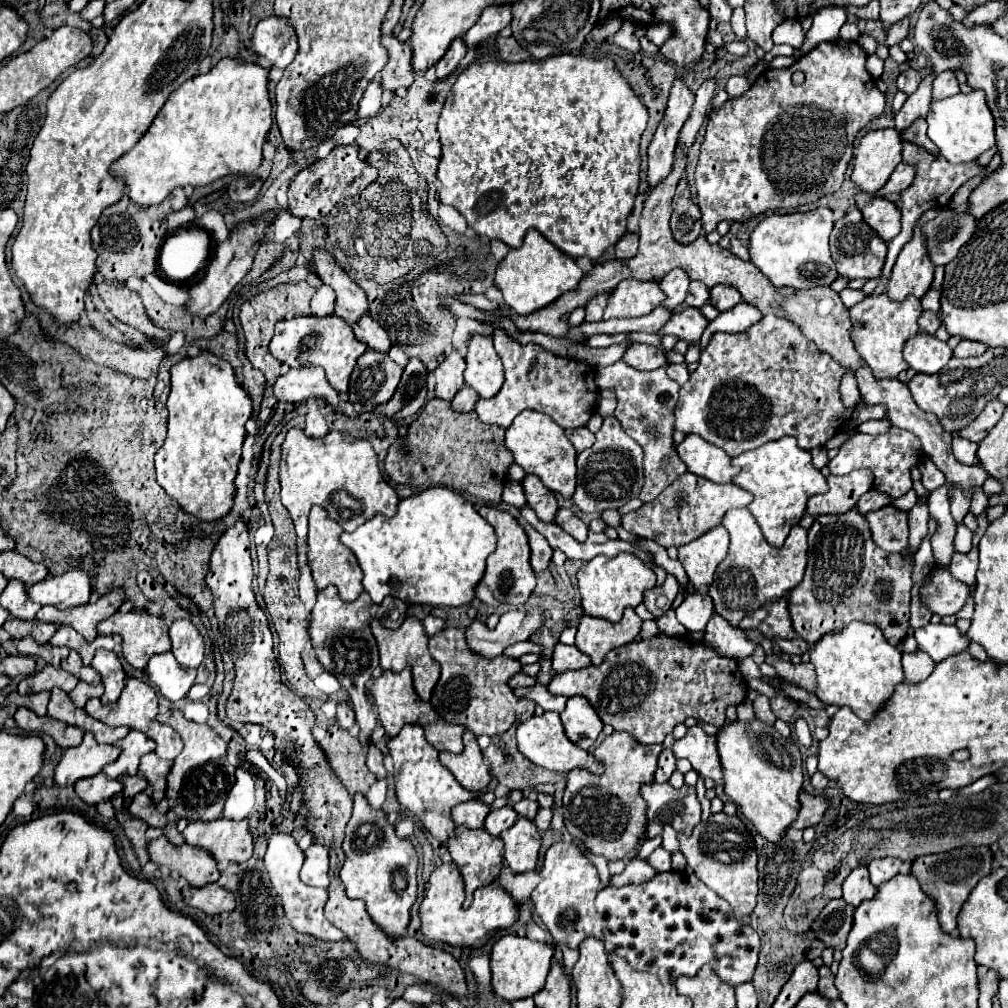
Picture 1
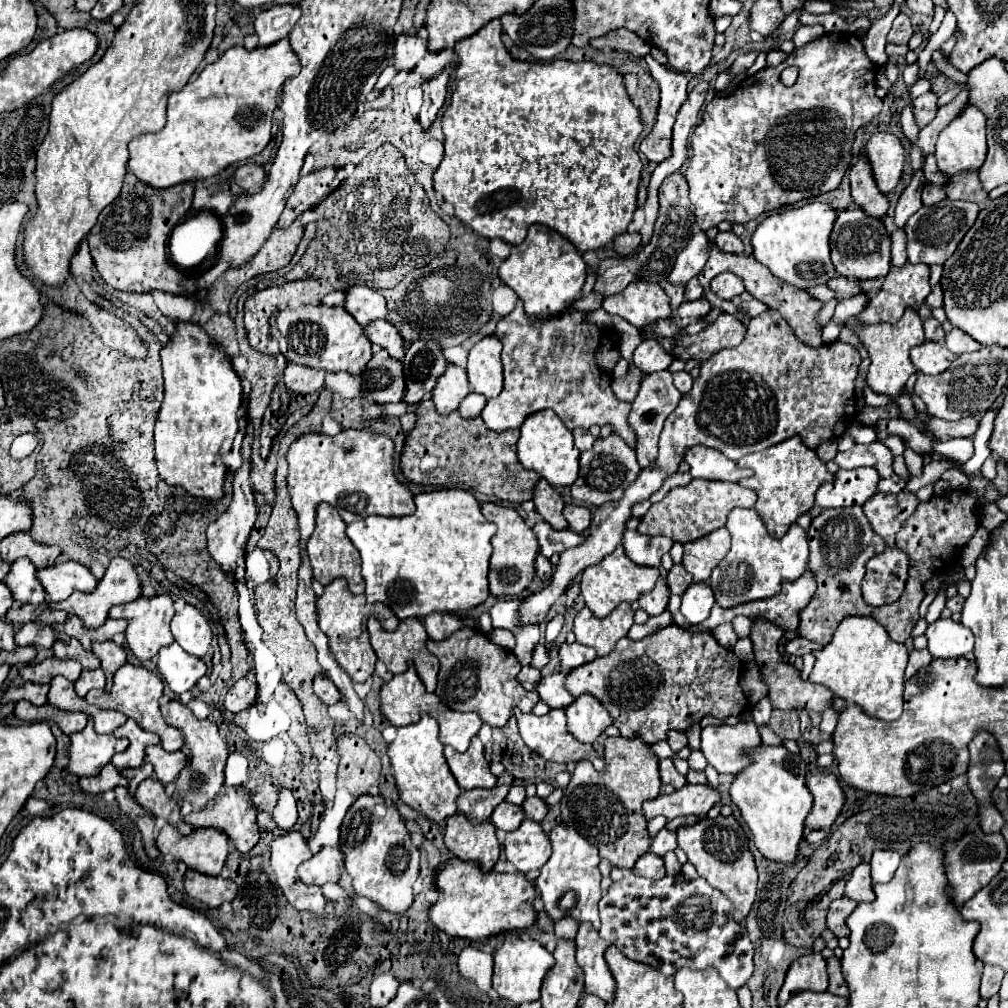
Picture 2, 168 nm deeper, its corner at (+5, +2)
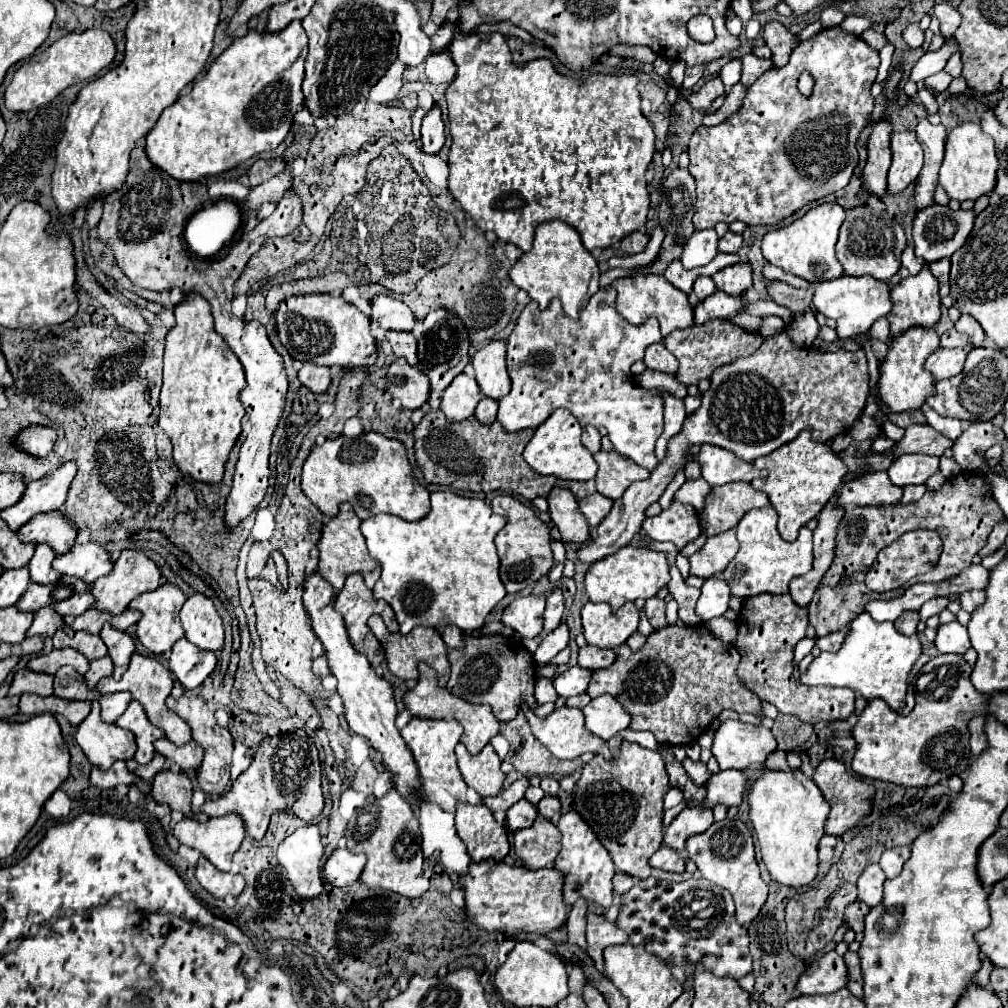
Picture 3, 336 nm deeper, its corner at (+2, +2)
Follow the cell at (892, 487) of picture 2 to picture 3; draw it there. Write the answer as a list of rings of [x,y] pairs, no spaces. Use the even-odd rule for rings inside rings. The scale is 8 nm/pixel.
[[[909,454],[897,458],[887,472],[893,484],[909,486],[909,484],[925,484],[925,480],[933,476],[937,468],[939,468],[939,458],[925,454]]]

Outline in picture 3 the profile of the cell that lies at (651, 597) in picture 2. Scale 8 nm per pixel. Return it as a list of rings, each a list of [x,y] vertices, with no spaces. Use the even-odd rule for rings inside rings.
[[[659,598],[647,600],[647,604],[645,604],[645,614],[647,614],[647,620],[651,622],[651,626],[653,626],[655,630],[667,626],[667,620],[665,620],[665,600],[659,600]]]

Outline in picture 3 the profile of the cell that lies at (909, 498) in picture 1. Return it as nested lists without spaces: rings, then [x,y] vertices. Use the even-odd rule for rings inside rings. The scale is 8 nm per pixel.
[[[991,422],[969,424],[963,436],[953,444],[953,452],[955,452],[953,458],[963,470],[977,470],[981,466],[987,466],[983,452],[987,452],[993,444],[1003,440],[1005,440],[1003,430],[993,426]]]

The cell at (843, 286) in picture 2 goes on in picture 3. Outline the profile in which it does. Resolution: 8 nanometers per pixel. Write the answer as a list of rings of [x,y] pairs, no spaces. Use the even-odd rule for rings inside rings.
[[[841,276],[841,278],[817,284],[813,304],[821,314],[837,322],[835,332],[839,338],[851,338],[851,336],[869,332],[869,328],[877,318],[887,316],[891,312],[893,302],[889,292],[891,292],[889,286],[873,276]]]

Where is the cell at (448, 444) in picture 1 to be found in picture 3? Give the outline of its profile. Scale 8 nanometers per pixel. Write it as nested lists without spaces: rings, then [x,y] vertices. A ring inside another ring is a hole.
[[[433,410],[425,414],[425,418],[415,428],[415,458],[419,468],[423,470],[423,476],[431,484],[451,486],[455,490],[463,492],[505,492],[513,496],[523,496],[525,500],[533,500],[537,496],[549,496],[549,490],[555,486],[555,476],[543,476],[529,468],[529,464],[523,460],[523,450],[527,442],[533,438],[533,430],[519,430],[519,432],[507,432],[501,424],[493,422],[491,426],[481,424],[475,416],[471,416],[465,422],[449,422],[441,410]]]

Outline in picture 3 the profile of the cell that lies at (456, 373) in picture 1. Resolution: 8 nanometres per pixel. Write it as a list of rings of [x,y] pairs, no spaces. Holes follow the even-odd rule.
[[[459,374],[451,382],[451,386],[443,392],[441,410],[449,418],[449,422],[463,422],[469,416],[473,416],[481,398],[483,398],[481,388],[475,382],[475,378],[467,374]]]

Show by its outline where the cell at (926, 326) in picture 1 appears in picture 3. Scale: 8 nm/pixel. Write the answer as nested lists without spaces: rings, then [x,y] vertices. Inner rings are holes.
[[[949,330],[941,336],[941,346],[943,348],[967,348],[971,350],[973,344],[971,344],[971,338],[967,334],[961,334],[957,330]]]

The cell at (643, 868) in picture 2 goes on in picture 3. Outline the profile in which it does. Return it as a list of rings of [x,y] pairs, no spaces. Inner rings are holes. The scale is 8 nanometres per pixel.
[[[661,846],[651,856],[649,862],[651,862],[651,866],[667,870],[667,872],[685,872],[685,858],[677,850],[673,850],[669,846]]]

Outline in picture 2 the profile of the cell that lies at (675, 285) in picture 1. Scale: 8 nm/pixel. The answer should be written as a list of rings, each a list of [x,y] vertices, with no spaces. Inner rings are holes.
[[[696,232],[690,238],[688,246],[678,254],[676,264],[674,264],[672,272],[668,274],[668,282],[678,286],[678,284],[686,284],[690,278],[694,278],[704,268],[708,250],[710,250],[710,242],[708,242],[706,234]]]

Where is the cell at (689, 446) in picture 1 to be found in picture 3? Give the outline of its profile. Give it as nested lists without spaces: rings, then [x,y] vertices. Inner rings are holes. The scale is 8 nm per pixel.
[[[703,444],[697,460],[701,464],[703,478],[711,486],[723,486],[723,484],[737,482],[737,480],[751,482],[753,478],[759,476],[759,472],[753,468],[753,464],[741,460],[733,452],[719,448],[719,446]]]

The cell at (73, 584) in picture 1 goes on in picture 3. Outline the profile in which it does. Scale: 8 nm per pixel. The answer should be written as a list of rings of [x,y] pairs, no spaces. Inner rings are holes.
[[[91,540],[87,544],[75,544],[67,554],[57,556],[53,568],[61,574],[79,576],[87,584],[93,584],[97,578],[107,576],[113,570],[113,562],[101,544]]]

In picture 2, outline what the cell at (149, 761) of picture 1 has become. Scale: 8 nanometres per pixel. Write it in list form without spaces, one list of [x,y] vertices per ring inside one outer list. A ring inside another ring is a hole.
[[[160,744],[148,746],[144,760],[154,766],[152,778],[156,778],[158,782],[162,782],[164,786],[170,784],[178,776],[178,772],[186,766],[186,756],[182,752],[172,752],[170,754],[170,752],[162,750]]]

